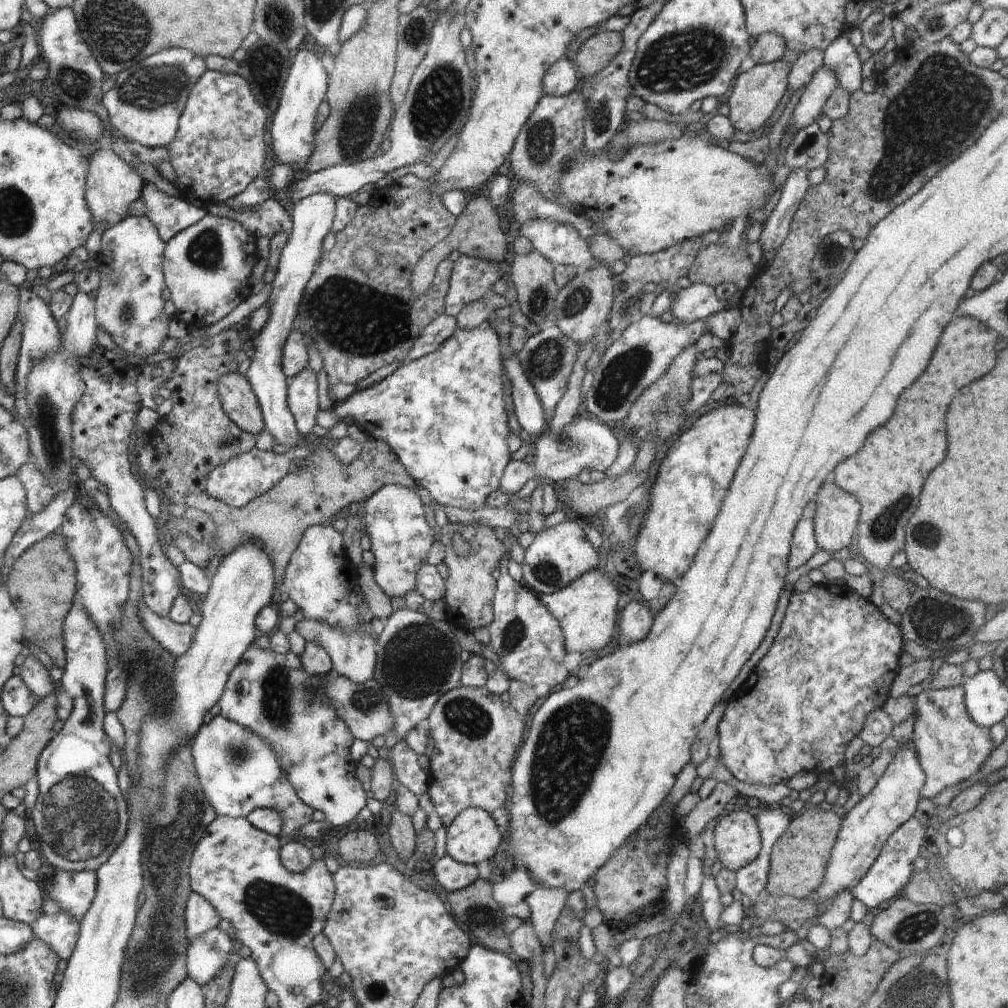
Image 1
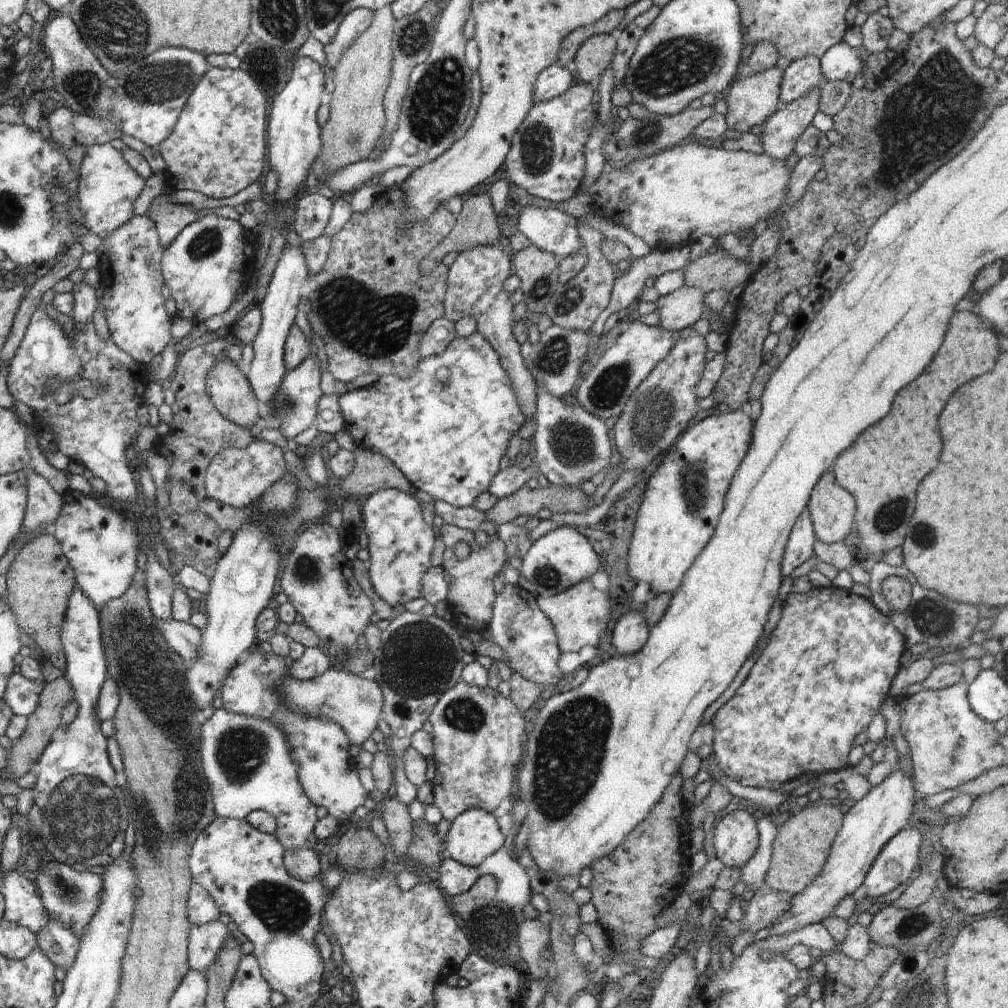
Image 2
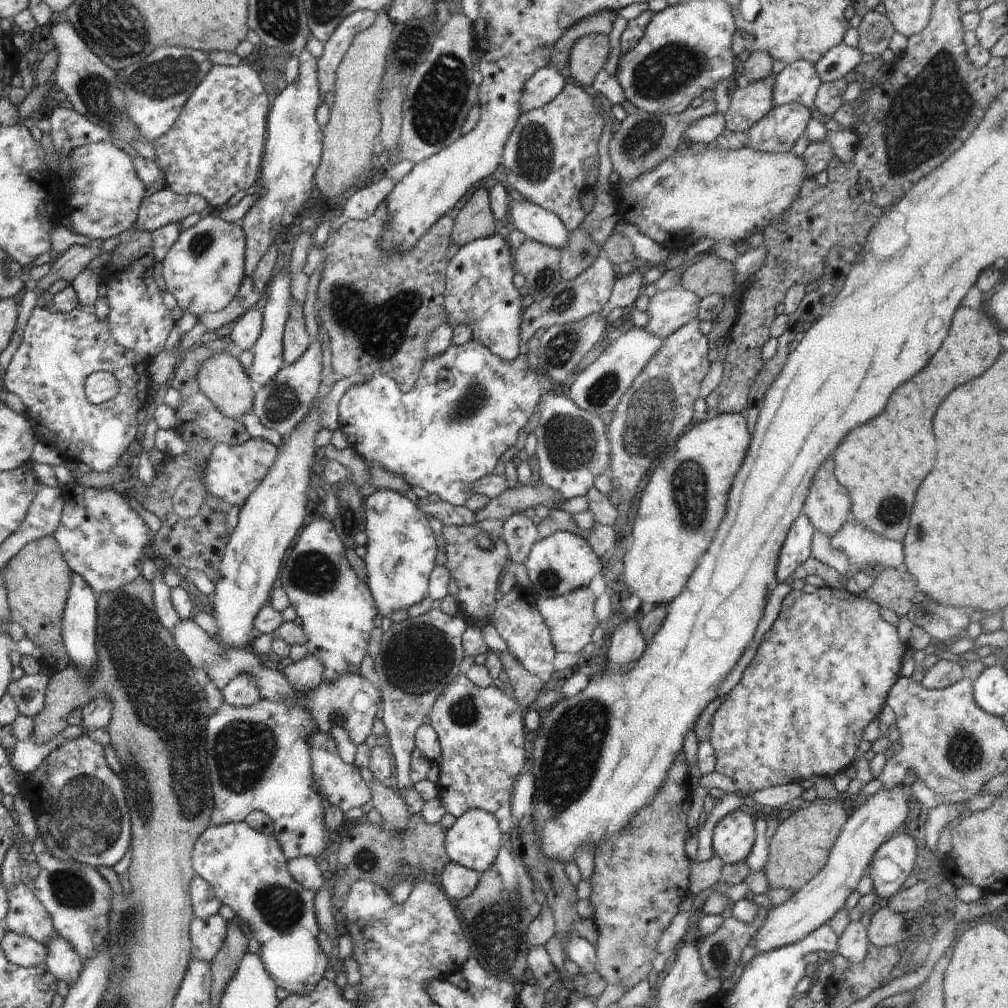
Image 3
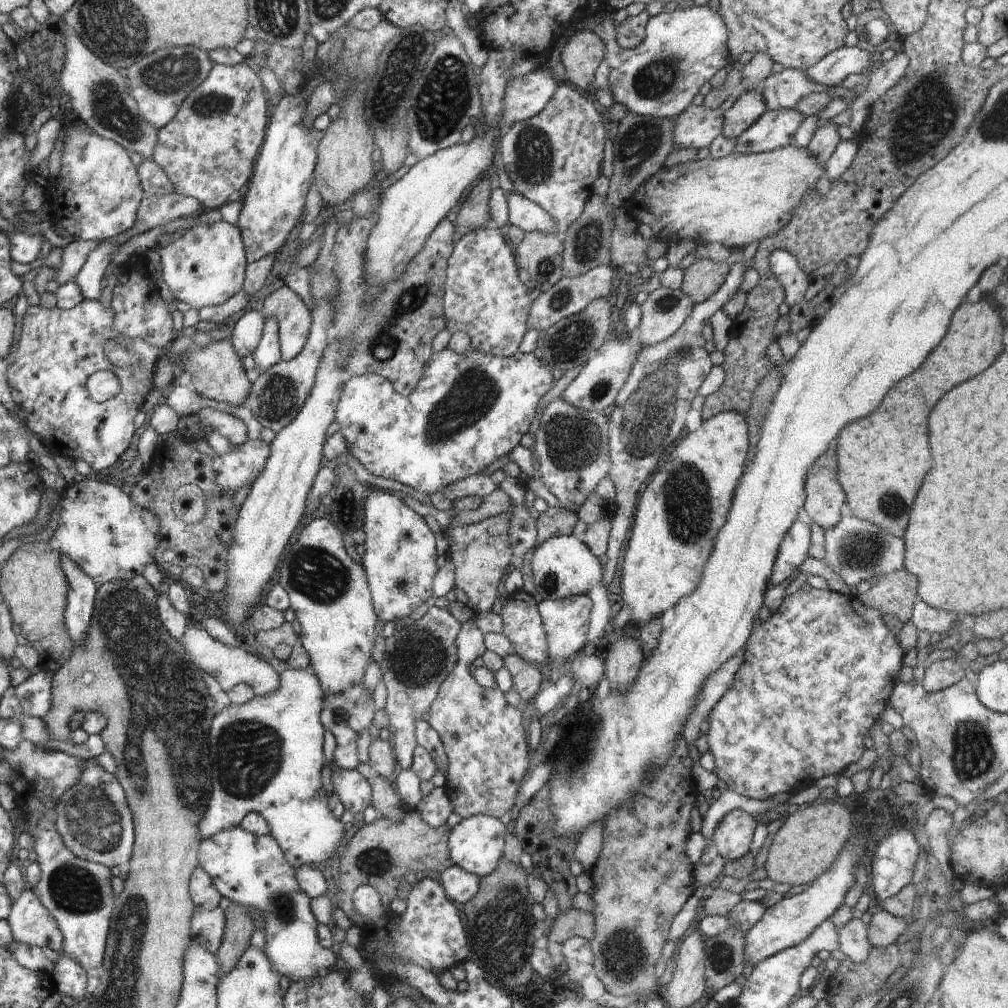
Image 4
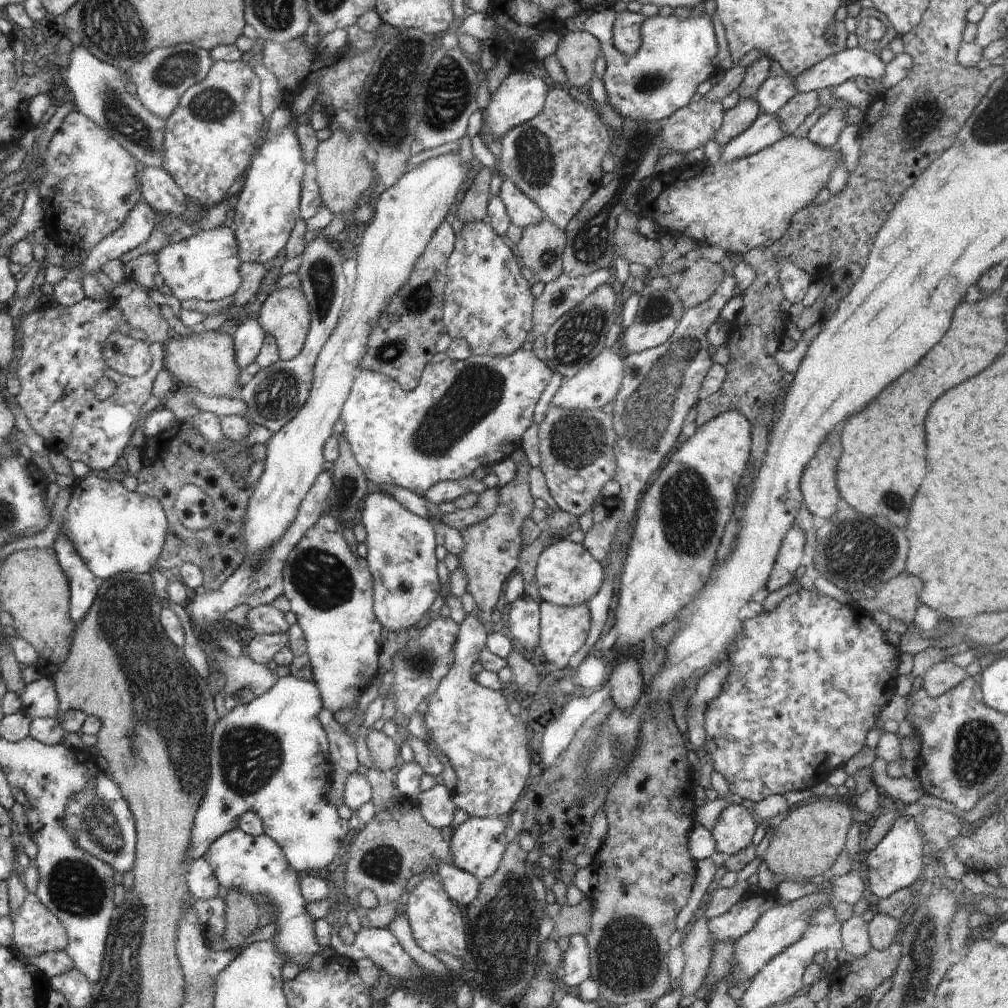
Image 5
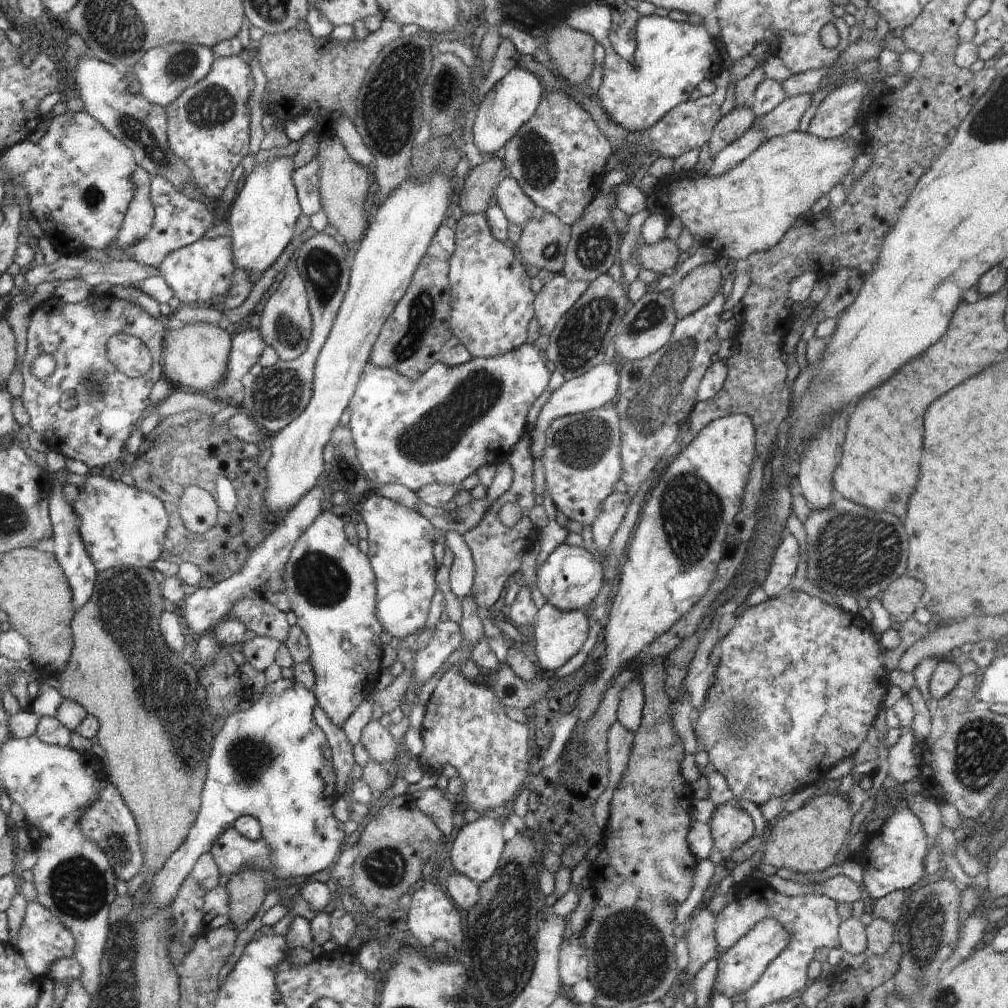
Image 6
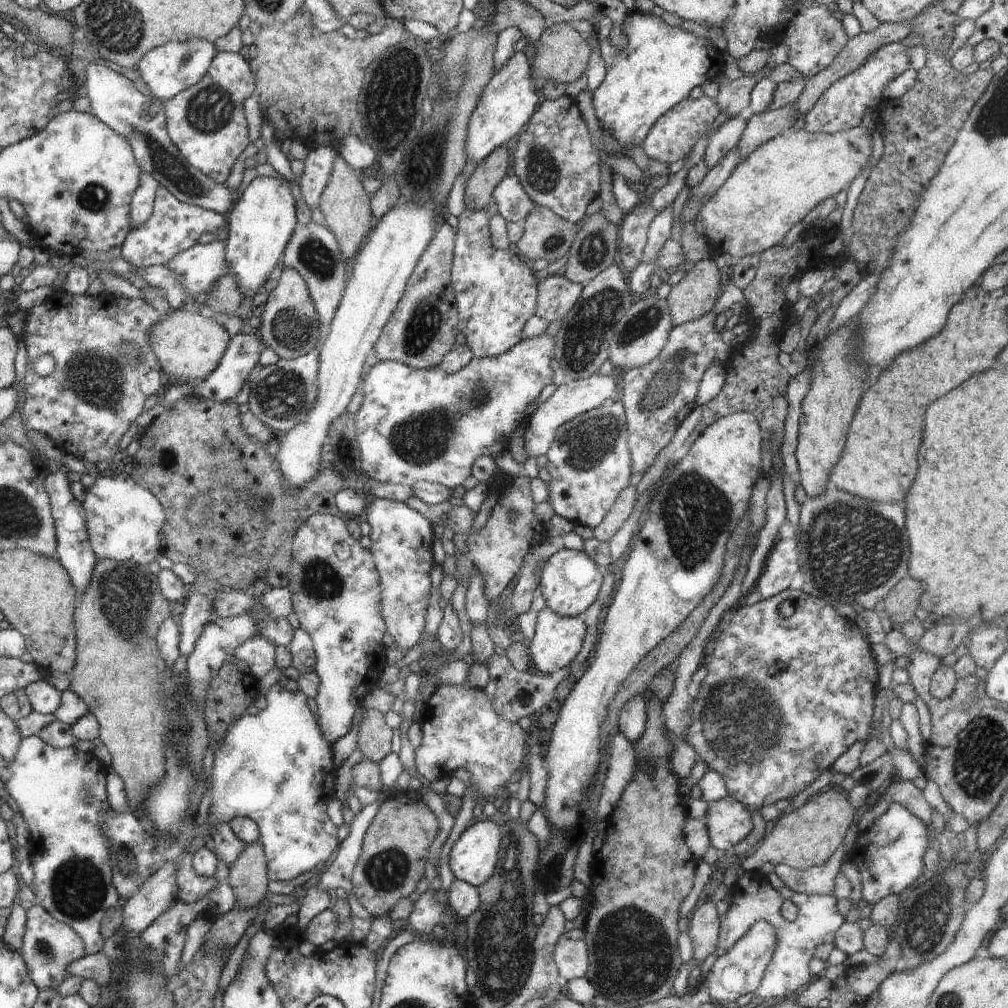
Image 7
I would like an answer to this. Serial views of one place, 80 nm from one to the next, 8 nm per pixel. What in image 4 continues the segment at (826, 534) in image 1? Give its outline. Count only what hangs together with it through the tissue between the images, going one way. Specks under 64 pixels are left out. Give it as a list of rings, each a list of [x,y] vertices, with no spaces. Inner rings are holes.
[[[834,440],[826,454],[814,462],[814,468],[806,476],[805,508],[808,516],[824,530],[838,524],[847,510],[845,494],[837,479],[836,446]]]

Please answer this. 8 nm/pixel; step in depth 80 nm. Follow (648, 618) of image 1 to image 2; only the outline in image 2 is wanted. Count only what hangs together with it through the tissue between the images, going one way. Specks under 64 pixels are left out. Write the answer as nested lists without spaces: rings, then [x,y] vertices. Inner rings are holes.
[[[641,608],[637,612],[626,613],[614,626],[612,644],[620,656],[642,650],[646,642],[649,628],[641,614]]]

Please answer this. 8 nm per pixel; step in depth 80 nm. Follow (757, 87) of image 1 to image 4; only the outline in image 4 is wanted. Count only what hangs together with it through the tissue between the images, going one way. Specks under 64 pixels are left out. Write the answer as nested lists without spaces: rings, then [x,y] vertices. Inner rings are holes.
[[[758,90],[740,91],[734,105],[723,111],[723,135],[729,139],[737,139],[766,111],[766,103]]]

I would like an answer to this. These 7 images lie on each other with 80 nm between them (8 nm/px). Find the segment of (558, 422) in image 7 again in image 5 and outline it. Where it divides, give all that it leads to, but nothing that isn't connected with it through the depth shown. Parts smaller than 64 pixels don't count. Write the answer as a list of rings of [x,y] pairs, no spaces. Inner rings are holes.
[[[604,348],[593,361],[590,361],[584,368],[580,369],[580,372],[563,381],[561,387],[557,390],[557,394],[552,398],[546,414],[550,412],[550,408],[556,406],[563,409],[578,409],[581,411],[609,409],[618,394],[623,374],[624,359],[621,358],[618,352],[614,352],[612,348]]]

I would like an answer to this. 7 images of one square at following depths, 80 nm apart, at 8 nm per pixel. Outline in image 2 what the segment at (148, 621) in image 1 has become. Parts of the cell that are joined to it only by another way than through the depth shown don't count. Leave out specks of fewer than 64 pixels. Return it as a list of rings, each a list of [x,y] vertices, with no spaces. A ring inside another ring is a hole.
[[[156,619],[154,626],[173,651],[176,651],[187,663],[199,657],[201,646],[200,630],[189,622],[170,622]]]

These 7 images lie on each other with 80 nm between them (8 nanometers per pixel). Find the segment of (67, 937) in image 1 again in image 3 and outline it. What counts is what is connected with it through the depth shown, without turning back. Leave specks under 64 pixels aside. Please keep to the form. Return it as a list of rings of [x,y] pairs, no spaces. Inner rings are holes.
[[[57,936],[47,945],[45,965],[56,977],[56,980],[66,982],[68,986],[73,985],[83,969],[83,962],[78,953],[66,942],[65,938]]]

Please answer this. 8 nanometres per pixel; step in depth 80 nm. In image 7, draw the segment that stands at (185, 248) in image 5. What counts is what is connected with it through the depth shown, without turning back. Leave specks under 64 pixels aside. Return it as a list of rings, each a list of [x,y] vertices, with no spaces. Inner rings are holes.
[[[224,238],[200,245],[177,254],[167,267],[183,282],[188,302],[196,294],[207,294],[211,286],[228,274]]]

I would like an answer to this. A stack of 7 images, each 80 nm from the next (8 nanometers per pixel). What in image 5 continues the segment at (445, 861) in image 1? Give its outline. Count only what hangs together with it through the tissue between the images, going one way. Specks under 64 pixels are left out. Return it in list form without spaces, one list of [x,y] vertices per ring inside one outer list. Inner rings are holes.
[[[442,863],[439,868],[441,885],[448,896],[460,906],[472,904],[479,893],[479,883],[473,874],[459,869],[454,864]]]

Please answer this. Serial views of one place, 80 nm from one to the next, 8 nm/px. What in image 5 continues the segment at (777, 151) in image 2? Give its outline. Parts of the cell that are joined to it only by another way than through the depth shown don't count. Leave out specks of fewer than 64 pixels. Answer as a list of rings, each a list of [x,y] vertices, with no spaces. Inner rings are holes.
[[[760,112],[757,119],[744,132],[734,137],[734,140],[722,149],[719,161],[729,163],[756,154],[778,142],[784,135],[775,115]]]

